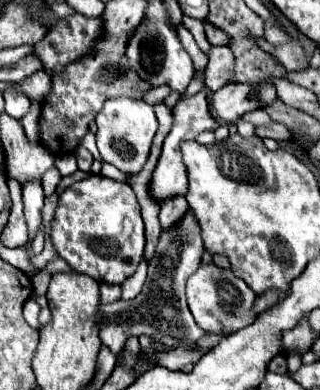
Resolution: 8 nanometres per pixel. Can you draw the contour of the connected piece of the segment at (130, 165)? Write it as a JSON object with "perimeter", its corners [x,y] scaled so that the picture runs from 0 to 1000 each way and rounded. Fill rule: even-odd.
{"perimeter":[[[356,249],[325,264],[325,279],[300,295],[300,367],[319,408],[375,438],[438,438],[463,408],[475,351],[494,336],[481,274],[444,254]]]}

